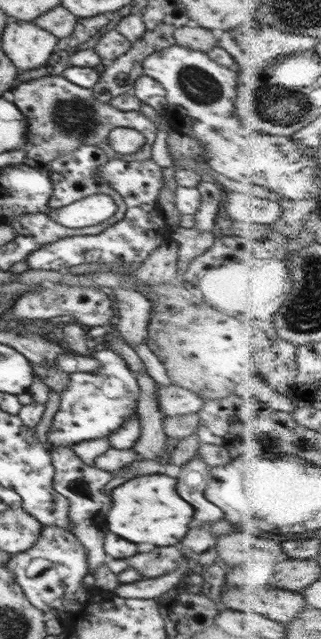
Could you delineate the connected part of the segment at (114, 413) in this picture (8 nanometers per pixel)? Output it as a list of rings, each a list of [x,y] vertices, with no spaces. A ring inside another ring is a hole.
[[[103,346],[94,352],[94,357],[99,361],[99,370],[72,377],[67,390],[60,393],[59,409],[46,434],[54,448],[71,448],[81,441],[109,436],[123,427],[137,408],[141,390],[125,359]]]

